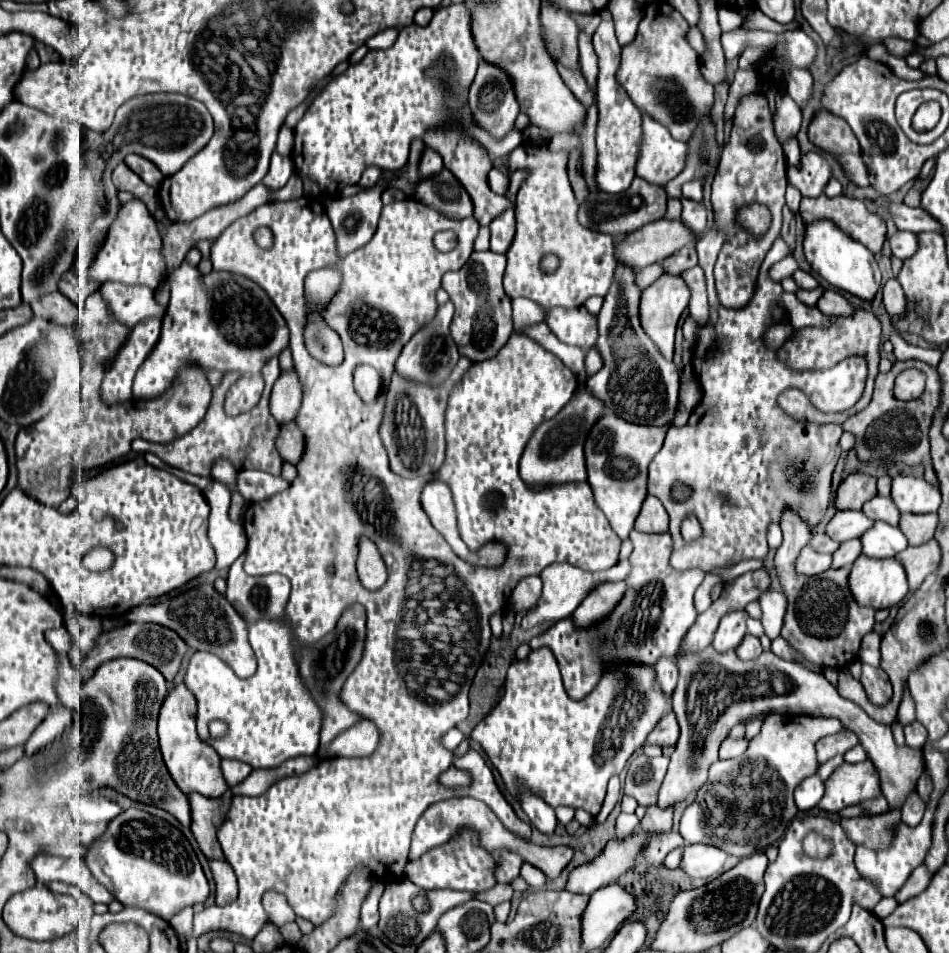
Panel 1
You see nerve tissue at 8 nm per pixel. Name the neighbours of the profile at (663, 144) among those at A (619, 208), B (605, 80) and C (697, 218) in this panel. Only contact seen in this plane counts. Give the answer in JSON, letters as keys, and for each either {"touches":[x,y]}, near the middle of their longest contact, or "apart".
{"A":{"touches":[649,181]},"B":{"touches":[640,143]},"C":"apart"}

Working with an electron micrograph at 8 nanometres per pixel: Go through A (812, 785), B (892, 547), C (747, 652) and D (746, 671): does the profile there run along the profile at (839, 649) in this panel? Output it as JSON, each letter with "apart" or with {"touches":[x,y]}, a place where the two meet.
{"A":"apart","B":"apart","C":"apart","D":{"touches":[788,645]}}

